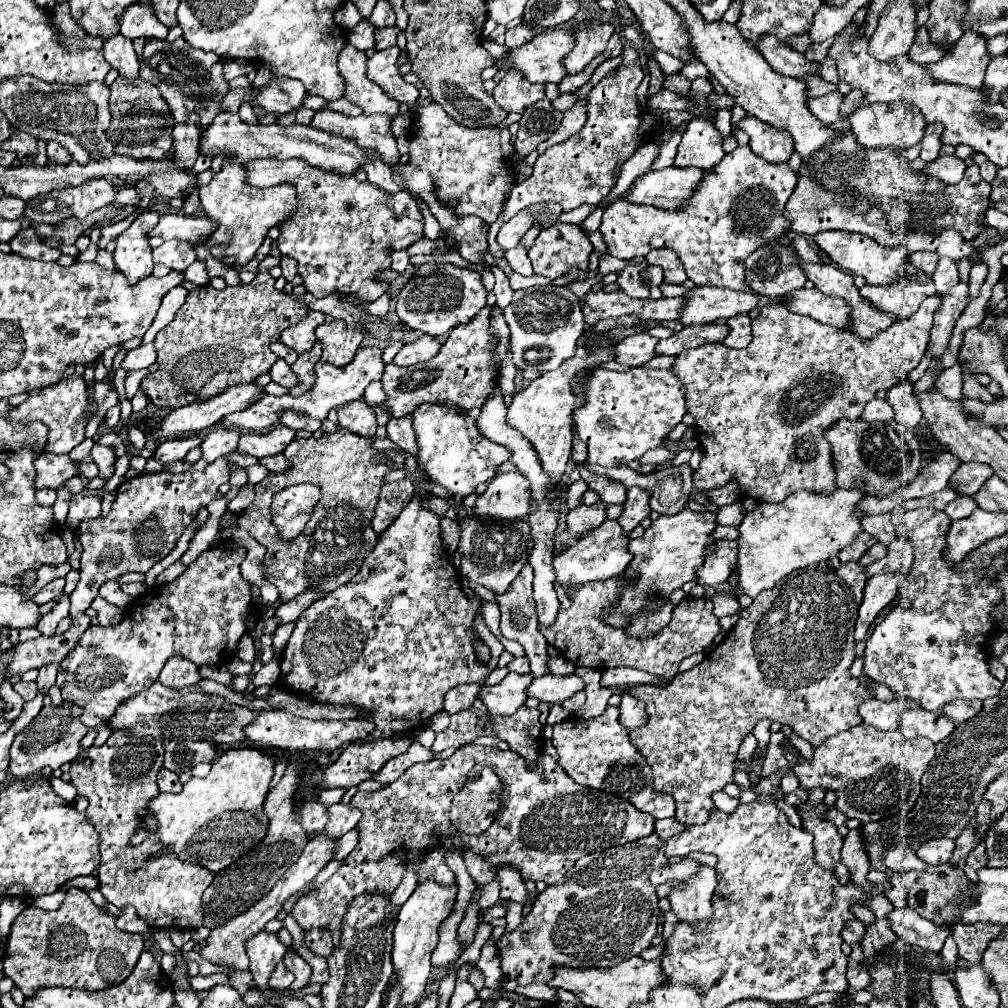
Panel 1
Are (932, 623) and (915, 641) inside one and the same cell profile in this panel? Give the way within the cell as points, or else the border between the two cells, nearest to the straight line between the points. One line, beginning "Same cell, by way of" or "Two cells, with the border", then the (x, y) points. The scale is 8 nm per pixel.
Same cell, by way of (924, 630)

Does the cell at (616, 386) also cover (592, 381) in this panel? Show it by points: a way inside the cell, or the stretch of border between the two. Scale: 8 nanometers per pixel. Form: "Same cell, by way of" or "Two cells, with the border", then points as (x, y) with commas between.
Same cell, by way of (608, 374)

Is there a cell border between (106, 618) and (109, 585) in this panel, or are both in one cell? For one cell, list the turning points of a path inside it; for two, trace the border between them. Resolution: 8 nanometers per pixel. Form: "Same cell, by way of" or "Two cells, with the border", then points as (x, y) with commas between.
Two cells, with the border (99, 595), (102, 598), (104, 598), (106, 602), (109, 602), (110, 604), (114, 604), (116, 606), (119, 606), (120, 608), (125, 609)

